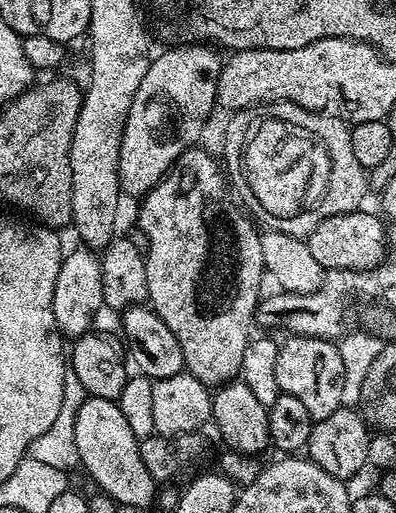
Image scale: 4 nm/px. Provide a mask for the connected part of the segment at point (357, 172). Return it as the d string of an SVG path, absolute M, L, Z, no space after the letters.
M295 103L261 106L262 129L248 153L252 185L268 209L256 216L257 222L263 228L305 239L320 221L359 210L368 192L368 171L352 154L348 124Z

